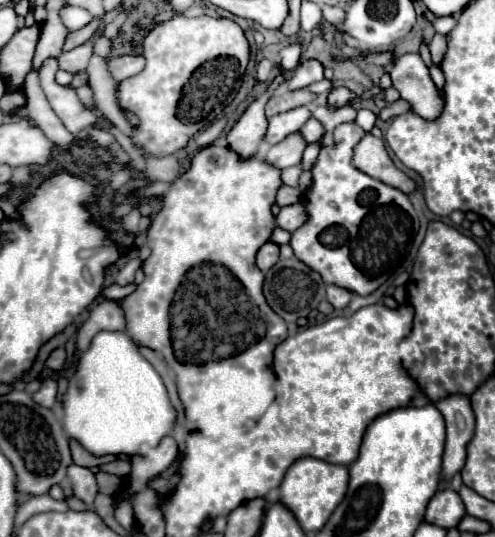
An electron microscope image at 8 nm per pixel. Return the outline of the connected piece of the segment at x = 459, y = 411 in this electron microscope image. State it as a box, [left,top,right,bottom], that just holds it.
[434,394,474,482]

